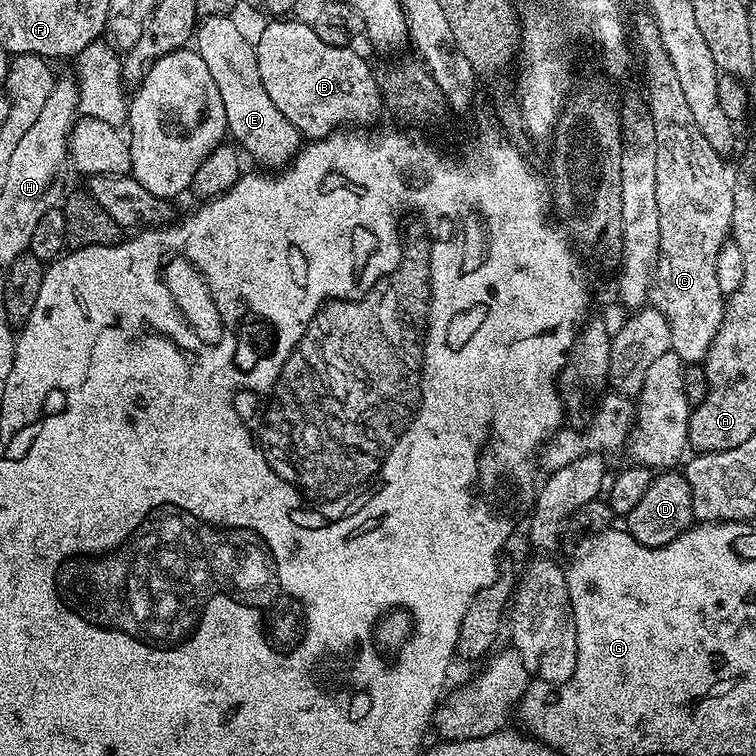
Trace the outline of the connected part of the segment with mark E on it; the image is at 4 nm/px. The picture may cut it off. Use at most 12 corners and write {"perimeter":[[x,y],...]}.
{"perimeter":[[231,15],[194,32],[226,110],[227,135],[264,170],[302,137],[270,102],[251,39]]}

